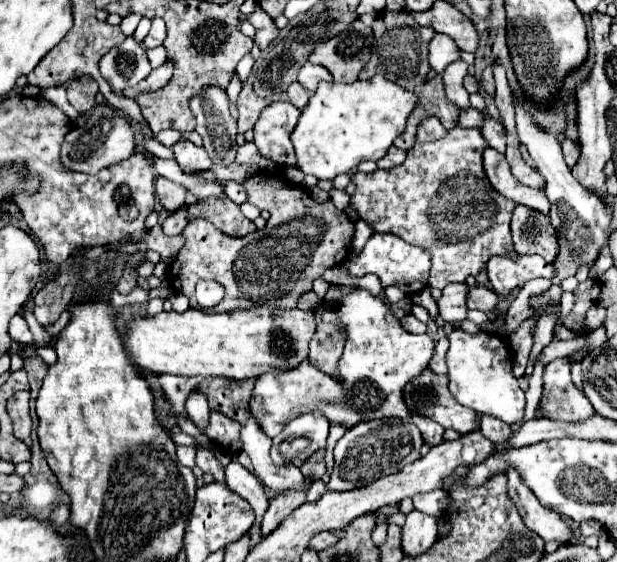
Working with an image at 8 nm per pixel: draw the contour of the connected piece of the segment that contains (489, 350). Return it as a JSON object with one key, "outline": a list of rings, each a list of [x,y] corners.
{"outline":[[[461,329],[451,331],[451,347],[447,353],[449,367],[449,391],[465,407],[475,409],[479,415],[491,415],[507,425],[517,423],[525,411],[525,391],[513,377],[513,351],[505,345],[501,335],[479,331],[477,335],[463,333]]]}

